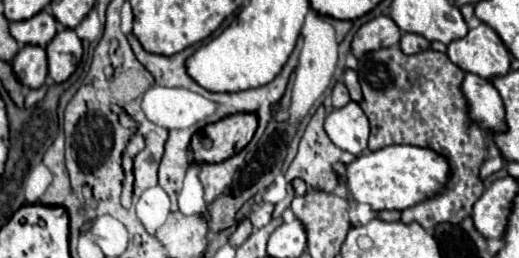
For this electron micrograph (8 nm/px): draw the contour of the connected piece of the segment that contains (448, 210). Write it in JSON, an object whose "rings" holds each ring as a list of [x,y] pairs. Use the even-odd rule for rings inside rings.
{"rings":[[[400,46],[380,48],[364,54],[358,60],[358,78],[364,100],[360,102],[370,120],[370,150],[380,150],[390,144],[410,144],[430,148],[444,156],[450,166],[448,182],[442,192],[418,202],[402,212],[402,222],[420,222],[428,232],[438,224],[460,224],[472,216],[476,200],[484,192],[478,180],[478,170],[488,158],[486,136],[470,122],[460,84],[464,72],[450,58],[436,50],[424,50],[406,56]]]}

